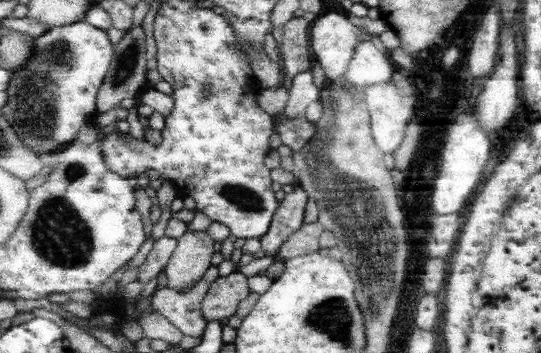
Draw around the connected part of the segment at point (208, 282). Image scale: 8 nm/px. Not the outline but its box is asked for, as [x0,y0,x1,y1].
[151,266,219,337]

